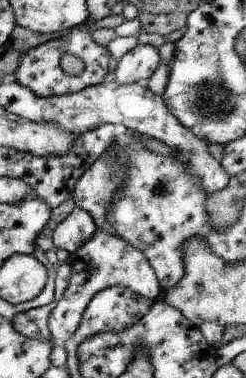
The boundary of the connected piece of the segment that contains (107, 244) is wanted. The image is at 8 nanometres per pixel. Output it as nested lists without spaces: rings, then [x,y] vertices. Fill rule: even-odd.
[[[97,228],[80,248],[69,254],[70,276],[64,296],[57,300],[49,316],[49,331],[57,342],[70,340],[79,329],[83,314],[97,292],[114,285],[127,286],[146,300],[155,302],[162,289],[148,258],[135,245],[123,238]]]

